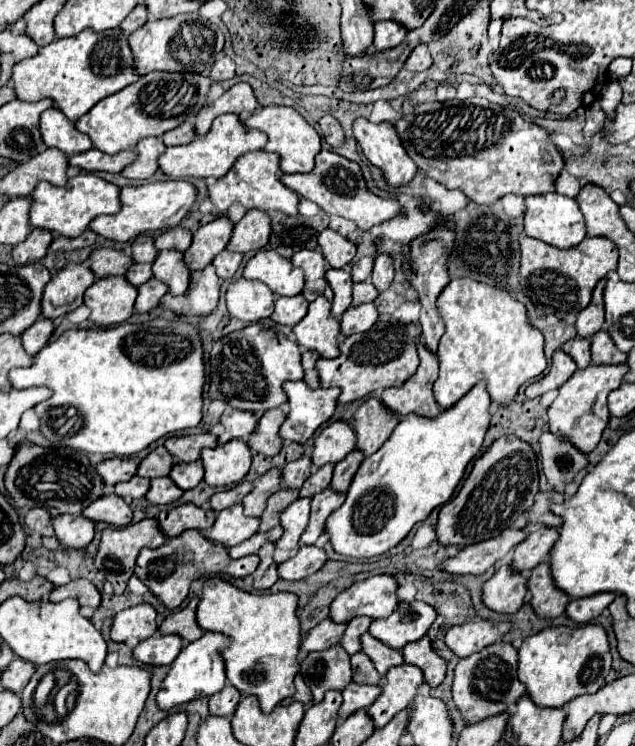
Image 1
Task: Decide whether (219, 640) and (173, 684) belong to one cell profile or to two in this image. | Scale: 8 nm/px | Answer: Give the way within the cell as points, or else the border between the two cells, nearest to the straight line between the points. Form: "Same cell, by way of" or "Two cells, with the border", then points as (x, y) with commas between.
Same cell, by way of (202, 657), (186, 677)

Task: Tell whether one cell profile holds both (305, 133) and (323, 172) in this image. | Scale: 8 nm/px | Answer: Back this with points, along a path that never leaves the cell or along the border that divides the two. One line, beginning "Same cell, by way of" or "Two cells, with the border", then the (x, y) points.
Two cells, with the border (282, 173), (309, 173), (315, 167), (315, 160), (317, 154), (322, 149)

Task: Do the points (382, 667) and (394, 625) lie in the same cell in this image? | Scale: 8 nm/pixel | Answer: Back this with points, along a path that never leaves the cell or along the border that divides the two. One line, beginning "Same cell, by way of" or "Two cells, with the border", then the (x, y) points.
Two cells, with the border (368, 632), (369, 634), (371, 634), (373, 638), (380, 640), (381, 642), (383, 642), (383, 644), (389, 646), (389, 648), (401, 651)

